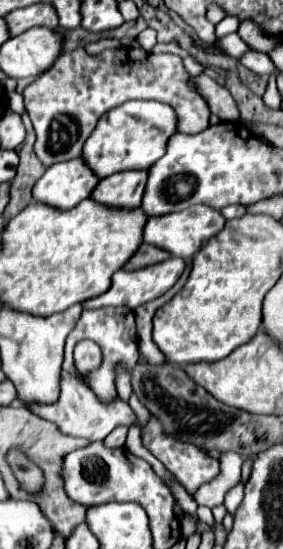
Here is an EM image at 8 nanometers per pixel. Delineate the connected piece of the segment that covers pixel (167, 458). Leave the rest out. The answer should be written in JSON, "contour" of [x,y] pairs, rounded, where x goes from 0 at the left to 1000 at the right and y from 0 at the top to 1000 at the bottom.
{"contour":[[[534,761],[534,769],[505,780],[505,791],[498,791],[498,794],[505,794],[505,812],[512,812],[548,834],[562,834],[562,838],[576,842],[576,849],[640,878],[640,885],[647,885],[675,903],[689,903],[689,896],[696,896],[696,889],[703,889],[710,882],[753,874],[753,871],[774,863],[774,842],[767,842],[767,838],[739,834],[710,816],[696,816],[696,812],[682,812],[682,809],[668,809],[668,805],[640,805],[640,801],[618,801],[618,798],[583,794],[576,783],[569,783],[569,772],[562,772],[548,761]]]}

